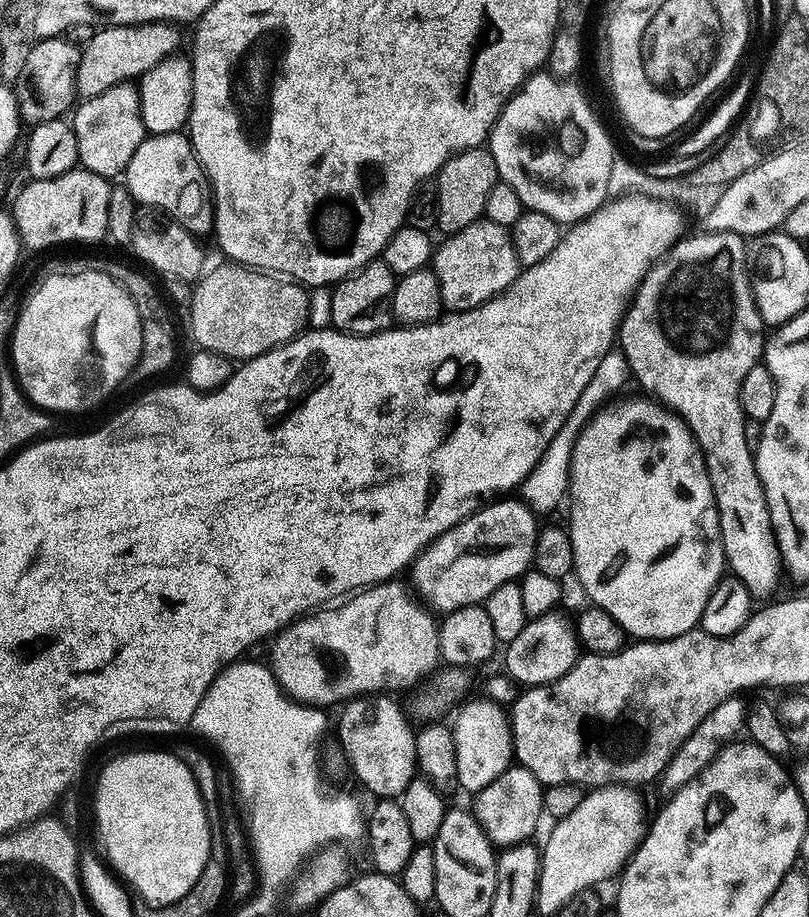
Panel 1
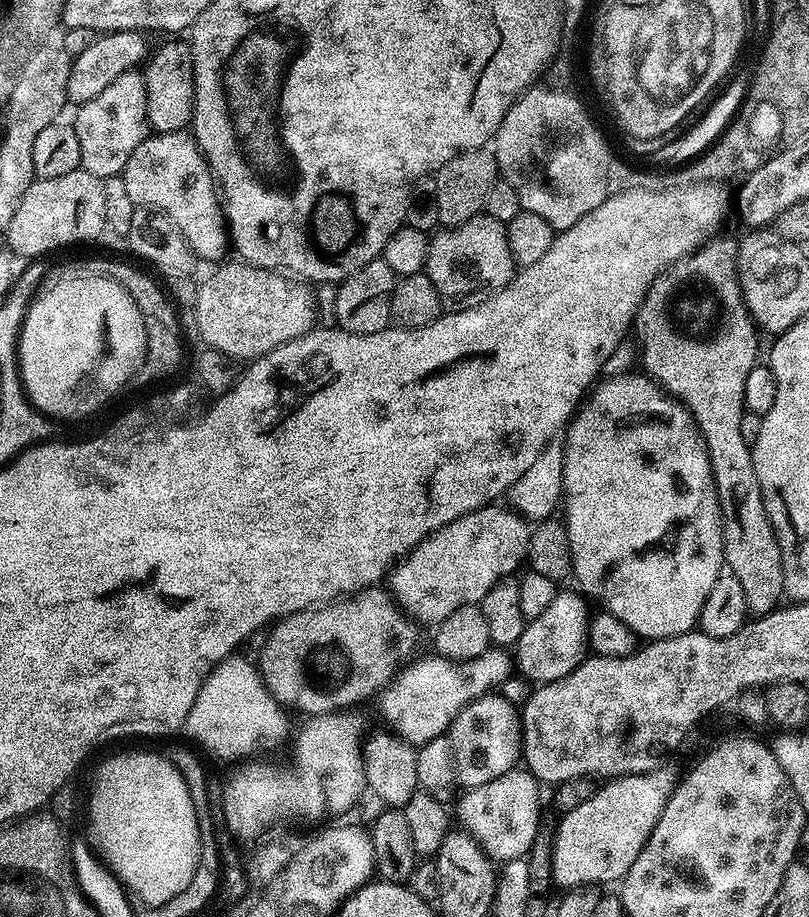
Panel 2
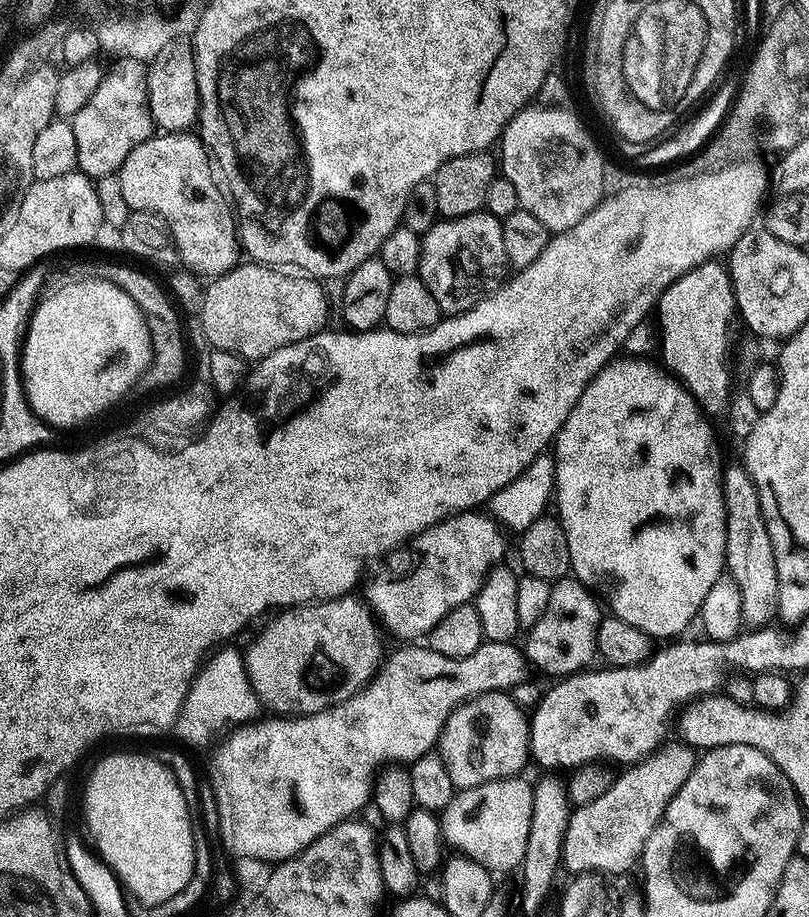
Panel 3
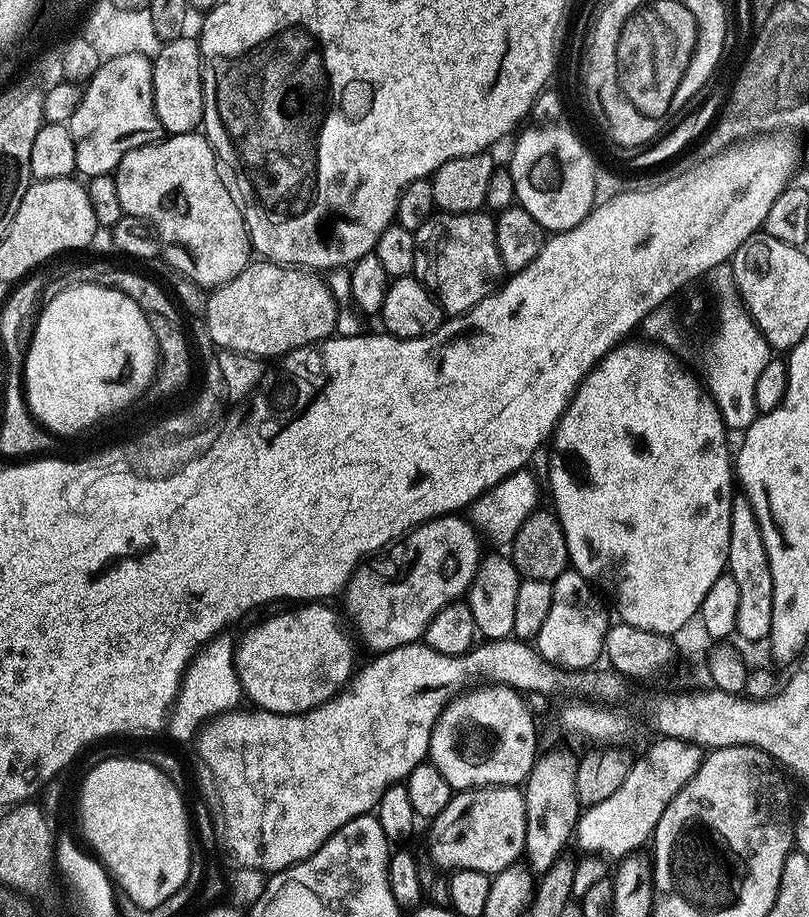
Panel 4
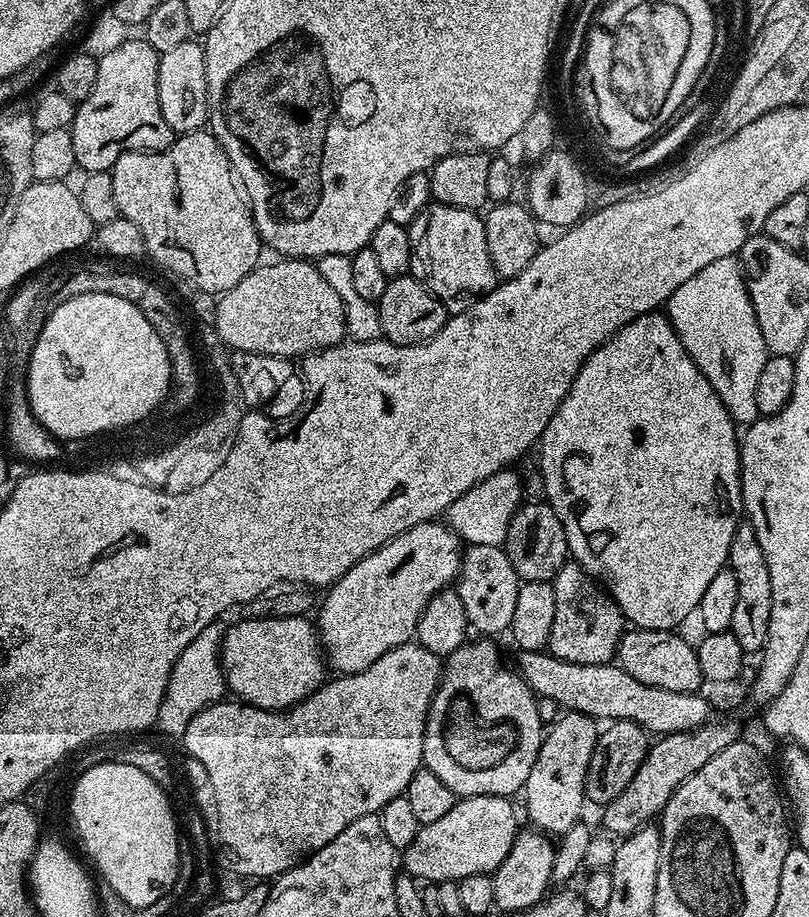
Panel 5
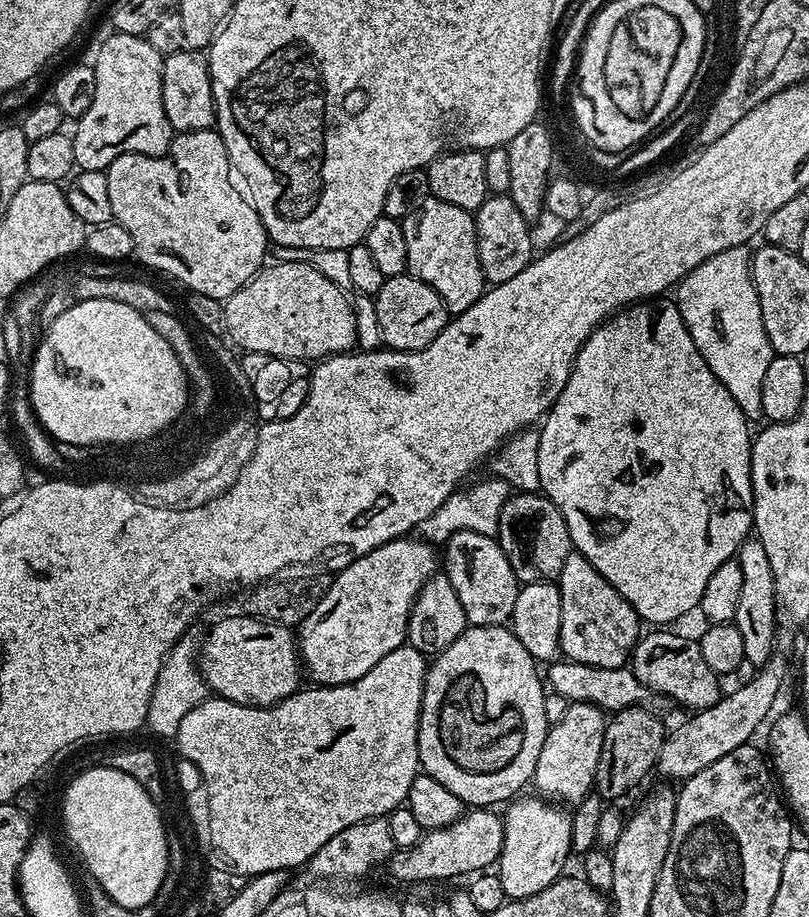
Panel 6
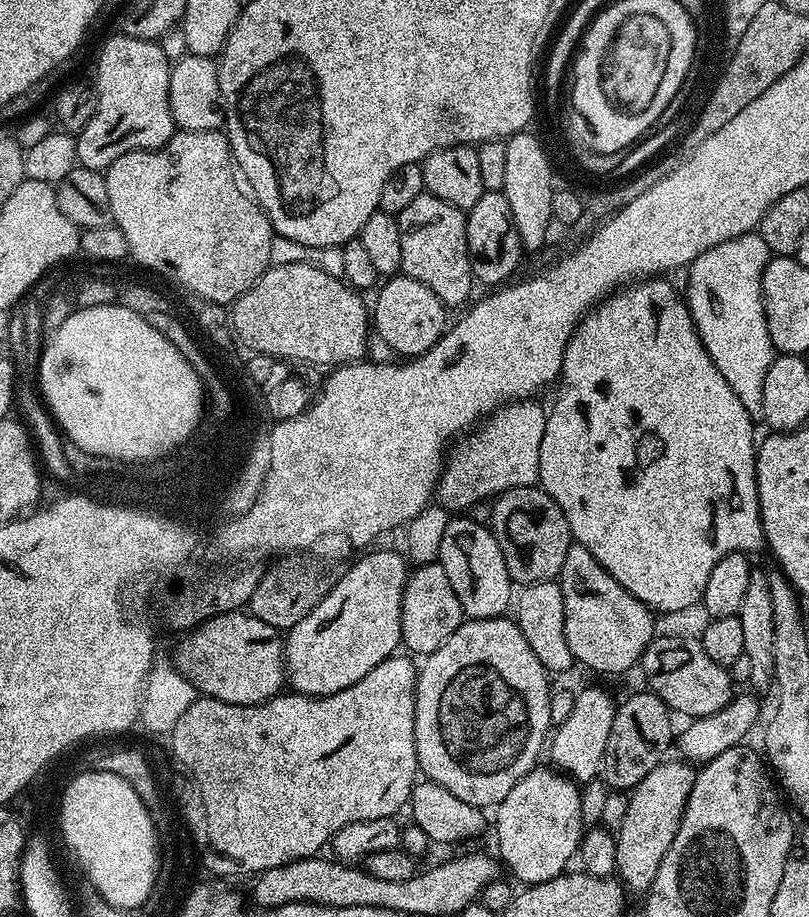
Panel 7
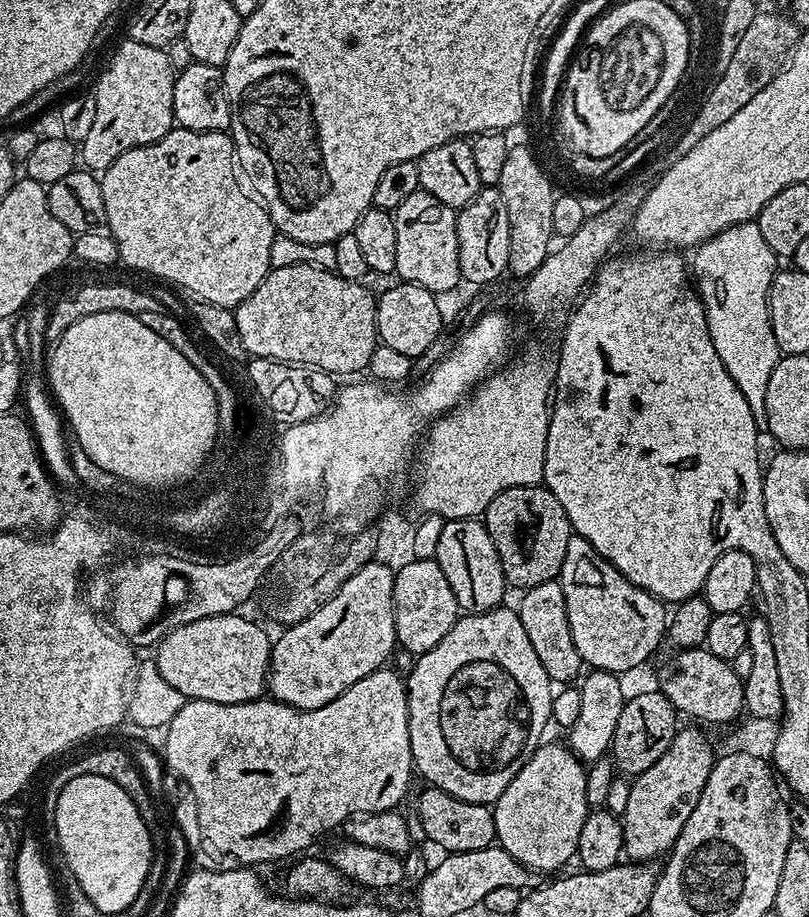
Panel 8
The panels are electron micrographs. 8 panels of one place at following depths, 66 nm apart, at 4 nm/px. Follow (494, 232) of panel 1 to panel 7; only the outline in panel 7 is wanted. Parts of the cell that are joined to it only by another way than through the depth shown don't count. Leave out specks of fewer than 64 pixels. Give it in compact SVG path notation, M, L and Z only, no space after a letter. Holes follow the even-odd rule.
M424 191L398 217L398 230L402 230L402 262L400 272L405 276L430 286L434 294L446 306L469 303L474 277L472 263L468 257L466 242L466 216L463 211L442 198Z

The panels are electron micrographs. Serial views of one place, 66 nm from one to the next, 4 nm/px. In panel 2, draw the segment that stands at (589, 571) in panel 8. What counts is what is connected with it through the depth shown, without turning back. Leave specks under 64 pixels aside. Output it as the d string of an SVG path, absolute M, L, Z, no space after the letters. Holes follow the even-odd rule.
M557 591L550 607L538 614L538 618L525 623L519 642L514 645L514 664L518 672L535 682L547 682L570 674L578 665L583 664L590 648L590 611L587 603L589 601L579 591Z

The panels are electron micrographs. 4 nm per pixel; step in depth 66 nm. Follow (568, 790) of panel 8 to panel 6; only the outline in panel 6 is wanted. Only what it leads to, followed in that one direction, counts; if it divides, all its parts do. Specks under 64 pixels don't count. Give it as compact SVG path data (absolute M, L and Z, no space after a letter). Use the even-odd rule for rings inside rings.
M524 794L513 799L507 805L508 813L505 811L502 816L504 845L498 861L498 875L502 882L502 890L508 900L525 900L530 898L530 894L538 894L538 890L546 890L546 886L550 886L555 880L560 879L565 871L564 863L567 862L568 856L573 855L572 839L570 838L571 815L567 811L563 812L564 808L559 803L549 802L536 794L528 795Z

